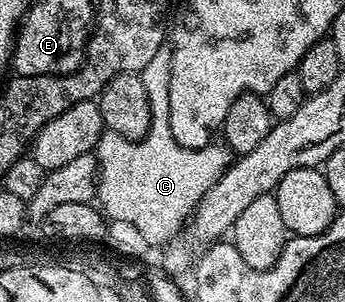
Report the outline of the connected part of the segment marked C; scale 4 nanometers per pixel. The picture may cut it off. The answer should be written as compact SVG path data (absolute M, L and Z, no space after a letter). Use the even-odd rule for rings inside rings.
M162 47L155 51L147 67L139 74L143 87L149 89L151 127L138 141L129 141L123 135L101 134L95 150L99 180L96 200L109 221L122 220L139 229L139 234L153 247L172 242L185 228L193 209L207 195L210 187L231 164L231 153L224 144L210 143L202 149L188 149L180 145L169 126L169 86L167 74L171 71L171 53Z

